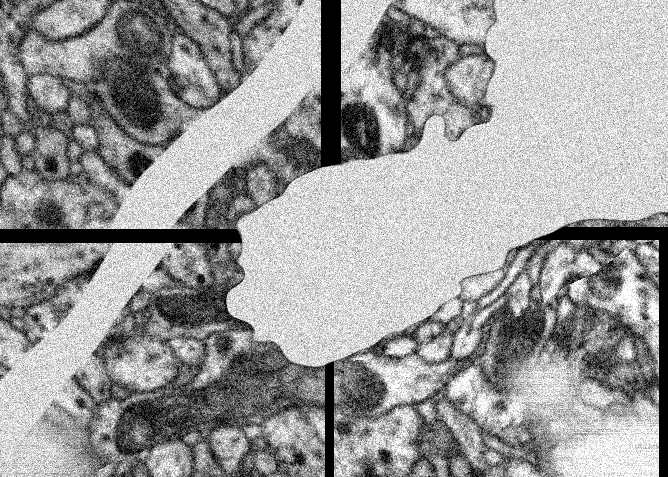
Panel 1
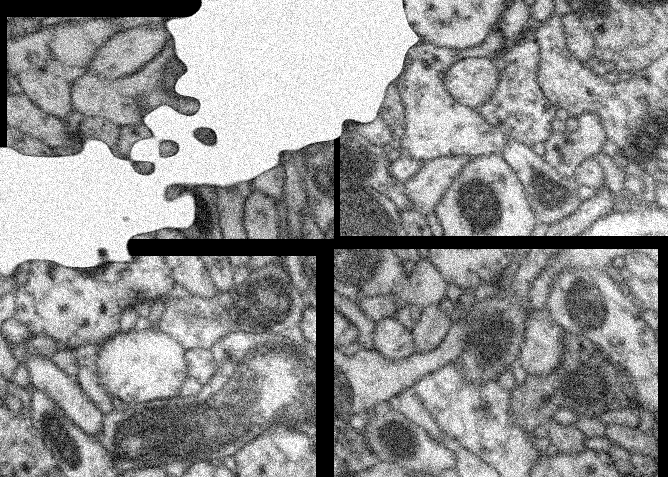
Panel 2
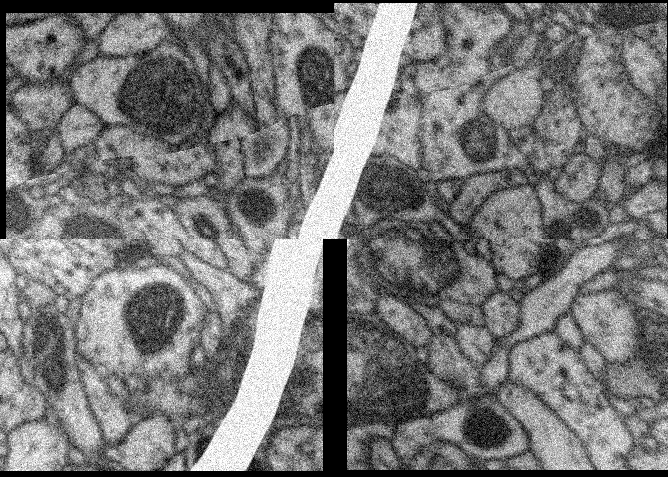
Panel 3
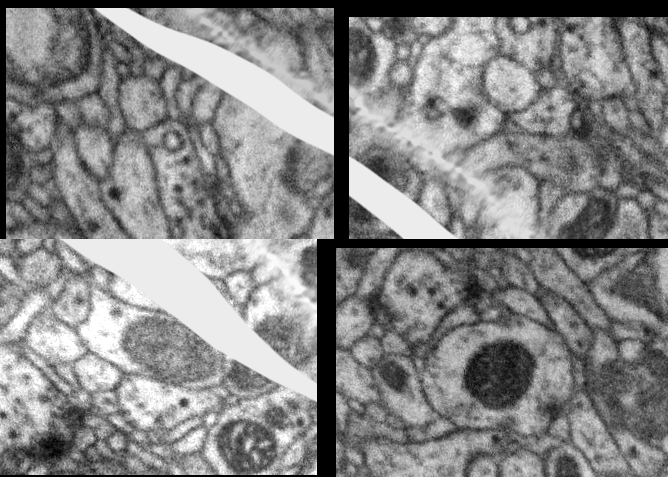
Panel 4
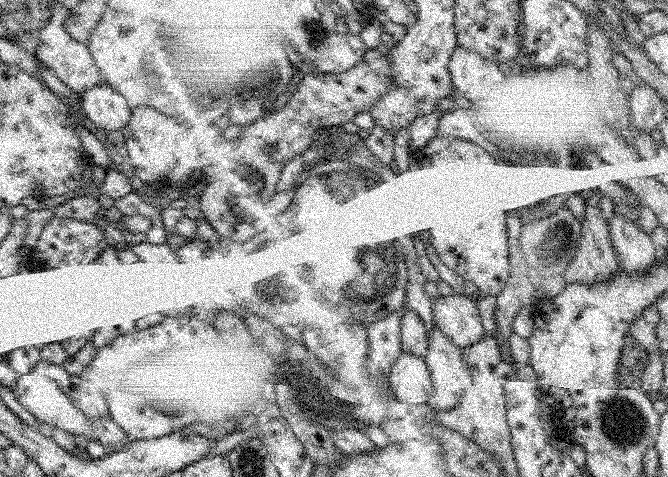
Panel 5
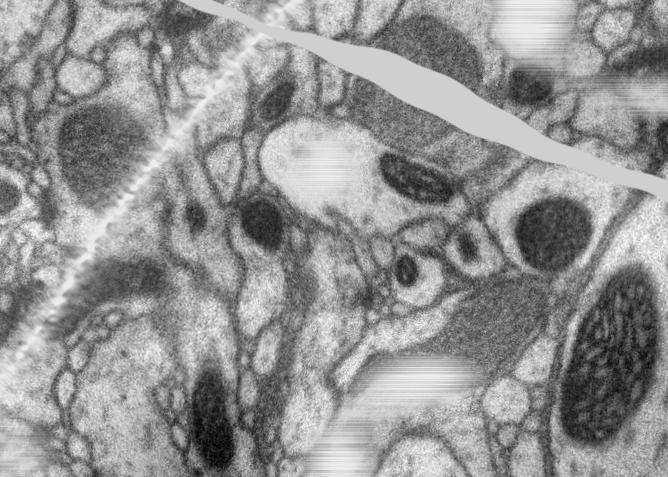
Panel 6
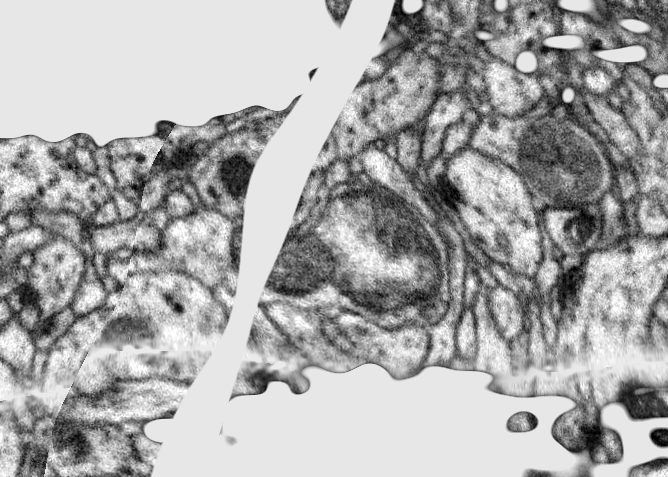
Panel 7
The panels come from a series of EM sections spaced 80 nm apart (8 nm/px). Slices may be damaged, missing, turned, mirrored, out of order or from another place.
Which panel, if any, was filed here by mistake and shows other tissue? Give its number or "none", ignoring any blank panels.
6

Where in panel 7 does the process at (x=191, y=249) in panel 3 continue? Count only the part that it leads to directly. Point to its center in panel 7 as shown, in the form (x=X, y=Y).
(x=269, y=339)

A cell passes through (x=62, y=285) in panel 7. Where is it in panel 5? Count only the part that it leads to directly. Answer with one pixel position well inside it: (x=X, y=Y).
(x=69, y=244)

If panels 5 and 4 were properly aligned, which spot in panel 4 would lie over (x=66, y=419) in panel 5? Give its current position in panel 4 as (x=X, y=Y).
(x=382, y=401)

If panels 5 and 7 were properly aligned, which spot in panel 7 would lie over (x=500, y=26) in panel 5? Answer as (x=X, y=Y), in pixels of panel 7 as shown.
(x=532, y=35)

